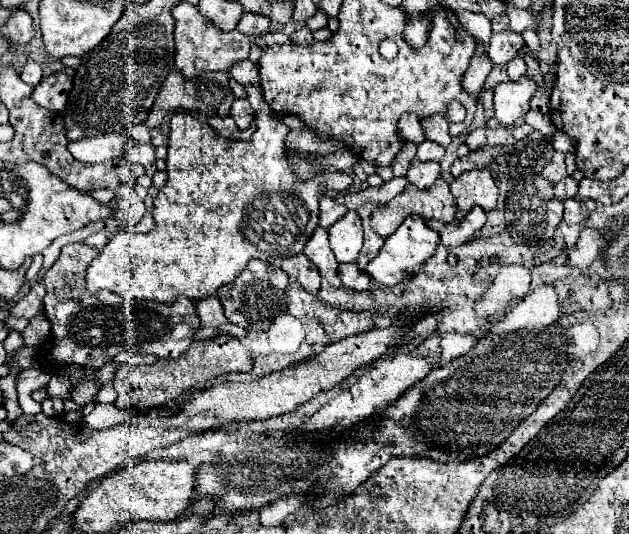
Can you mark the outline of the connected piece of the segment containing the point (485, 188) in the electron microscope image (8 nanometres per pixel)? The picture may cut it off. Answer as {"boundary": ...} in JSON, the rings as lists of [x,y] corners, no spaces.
{"boundary":[[[487,169],[461,173],[451,183],[451,193],[459,207],[457,219],[463,219],[473,205],[483,207],[485,211],[491,211],[497,207],[497,185]]]}

